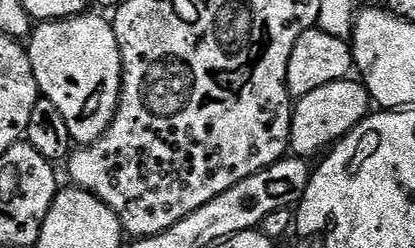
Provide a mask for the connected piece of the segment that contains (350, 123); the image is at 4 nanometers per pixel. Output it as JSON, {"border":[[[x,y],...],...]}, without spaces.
{"border":[[[346,77],[333,84],[325,84],[309,92],[309,96],[298,99],[294,103],[291,112],[291,145],[289,147],[294,157],[307,160],[310,159],[310,154],[315,154],[318,150],[326,151],[334,147],[339,139],[345,137],[357,123],[367,117],[373,106],[371,96],[367,93],[367,88],[362,81],[351,81],[350,77]]]}

